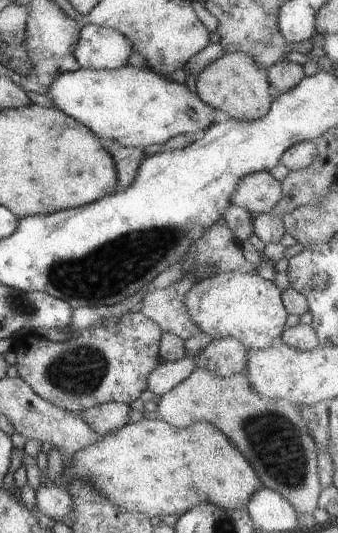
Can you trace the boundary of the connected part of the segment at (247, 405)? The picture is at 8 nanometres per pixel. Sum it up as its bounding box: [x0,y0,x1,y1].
[155,367,322,513]

